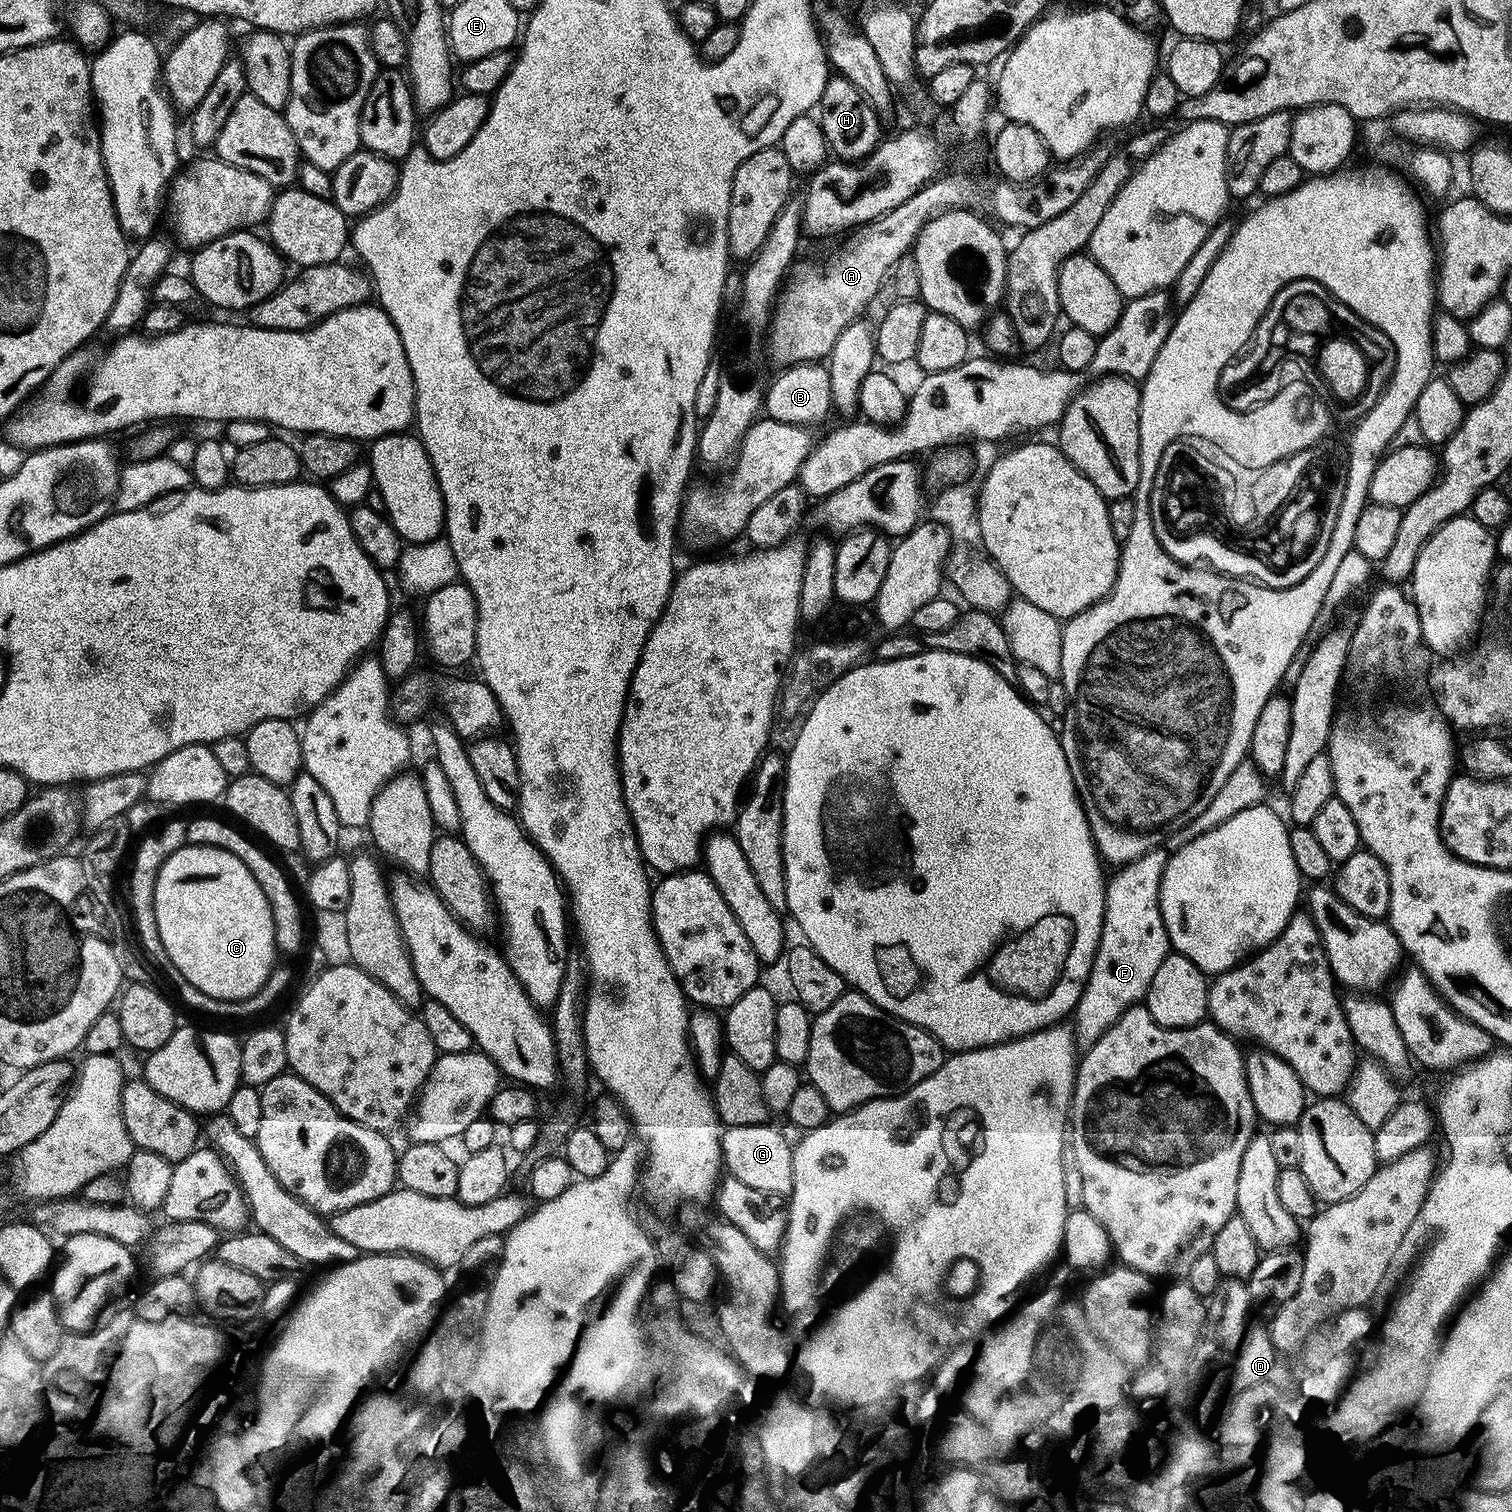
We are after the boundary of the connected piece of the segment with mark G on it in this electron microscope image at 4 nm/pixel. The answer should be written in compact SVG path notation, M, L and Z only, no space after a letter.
M771 1123L725 1127L720 1145L724 1155L723 1167L727 1175L738 1178L738 1182L746 1182L746 1186L754 1186L754 1190L762 1190L766 1194L787 1197L791 1193L794 1182L792 1148L786 1138L782 1138L779 1127Z

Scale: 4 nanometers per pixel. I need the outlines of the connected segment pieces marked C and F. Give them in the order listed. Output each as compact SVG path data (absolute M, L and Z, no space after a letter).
M188 844L179 848L174 854L170 854L170 858L166 858L166 862L162 862L162 870L158 870L158 882L154 886L154 918L158 922L158 934L162 938L162 946L166 946L166 954L170 958L170 962L174 962L176 969L191 982L192 987L202 990L202 994L215 1000L238 1001L257 995L263 989L277 963L277 961L275 962L278 959L278 953L274 938L274 918L270 906L266 902L266 894L262 894L262 886L258 886L254 874L250 874L250 870L246 870L242 861L221 848L211 848L205 844Z
M1163 847L1151 848L1142 858L1131 860L1123 865L1116 877L1107 881L1104 890L1104 925L1098 942L1096 957L1092 963L1092 969L1088 975L1088 981L1084 984L1084 993L1074 1009L1074 1035L1077 1045L1087 1050L1092 1047L1126 1010L1137 1007L1147 997L1150 990L1150 982L1154 982L1154 974L1158 966L1170 955L1170 945L1166 934L1166 922L1162 922L1162 910L1160 909L1160 883L1162 874L1168 865L1169 853Z

